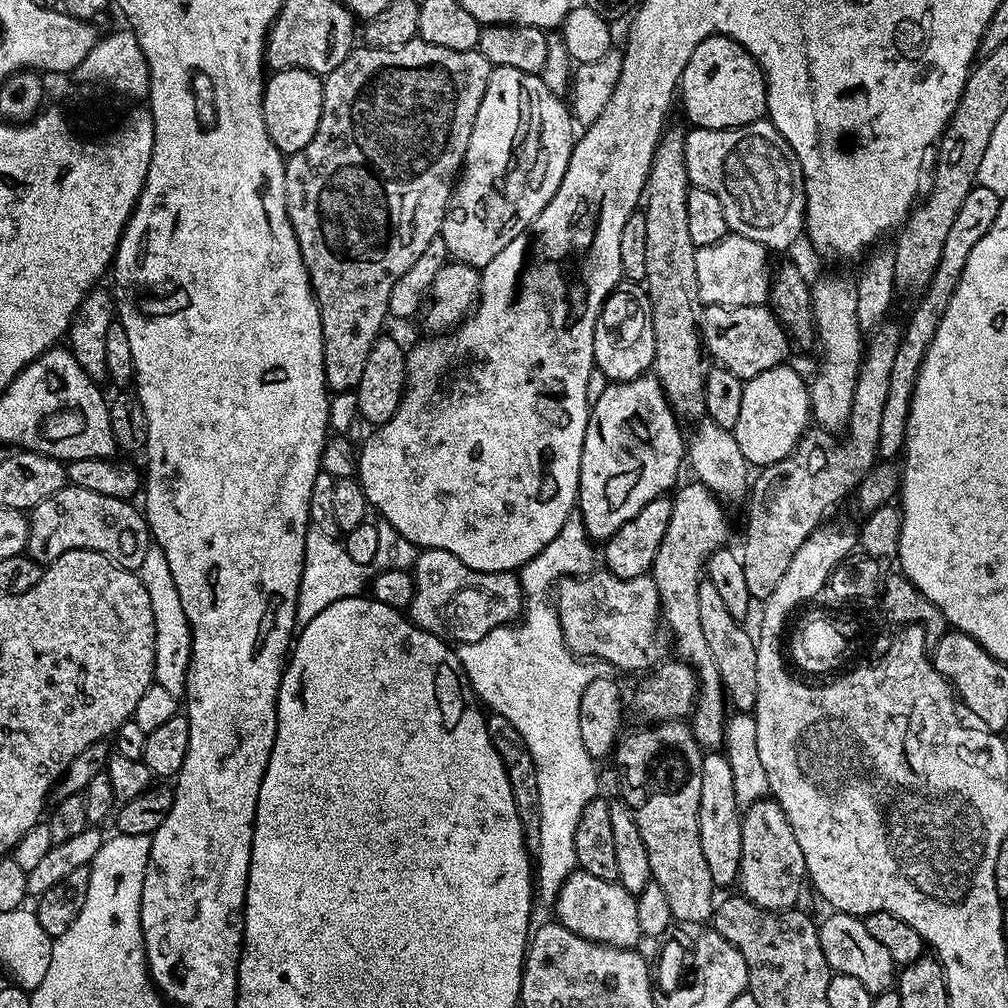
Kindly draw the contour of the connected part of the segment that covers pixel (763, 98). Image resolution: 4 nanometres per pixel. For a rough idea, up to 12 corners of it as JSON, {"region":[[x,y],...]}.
{"region":[[728,36],[697,46],[678,81],[689,125],[768,115],[758,62]]}

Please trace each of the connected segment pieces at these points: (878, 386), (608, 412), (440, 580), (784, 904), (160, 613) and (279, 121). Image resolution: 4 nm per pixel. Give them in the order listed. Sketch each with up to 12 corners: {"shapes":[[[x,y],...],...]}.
{"shapes":[[[901,325],[867,337],[836,448],[809,430],[751,481],[742,559],[753,601],[880,454]],[[655,375],[593,399],[578,515],[607,542],[686,460]],[[423,549],[407,615],[417,628],[467,641],[475,620],[507,625],[525,604],[512,574],[475,588],[458,557]],[[778,802],[742,816],[739,891],[767,912],[797,907],[806,862]],[[166,554],[138,570],[154,610],[154,680],[183,697],[192,627]],[[272,72],[262,114],[270,142],[302,150],[322,118],[324,82]]]}

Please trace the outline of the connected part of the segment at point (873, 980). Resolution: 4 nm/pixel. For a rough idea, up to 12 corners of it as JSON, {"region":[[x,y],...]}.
{"region":[[833,911],[819,921],[833,973],[891,992],[898,966],[863,919]]}

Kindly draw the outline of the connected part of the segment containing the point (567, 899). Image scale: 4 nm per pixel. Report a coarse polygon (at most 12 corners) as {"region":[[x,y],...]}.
{"region":[[574,871],[554,911],[566,930],[631,949],[635,895]]}

